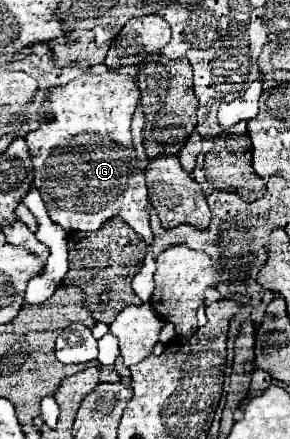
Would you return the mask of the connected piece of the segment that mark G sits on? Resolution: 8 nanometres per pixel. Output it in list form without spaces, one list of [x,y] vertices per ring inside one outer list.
[[[107,70],[105,74],[81,74],[67,86],[49,90],[49,100],[43,102],[43,108],[49,108],[55,114],[55,120],[43,122],[35,132],[29,132],[25,140],[33,156],[35,188],[41,192],[49,218],[63,230],[95,232],[111,216],[121,216],[139,236],[147,240],[147,244],[153,242],[149,228],[145,170],[141,168],[143,164],[137,160],[135,148],[131,144],[131,116],[137,102],[139,90],[133,78],[115,70]]]

